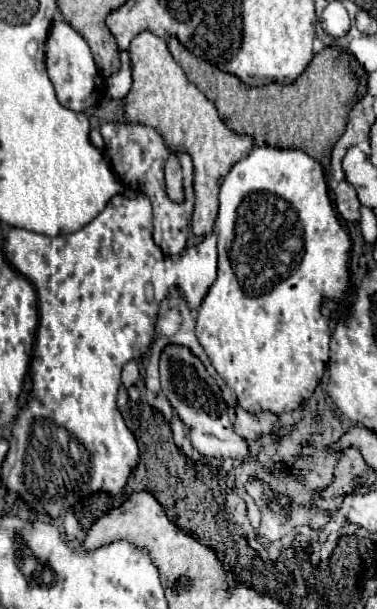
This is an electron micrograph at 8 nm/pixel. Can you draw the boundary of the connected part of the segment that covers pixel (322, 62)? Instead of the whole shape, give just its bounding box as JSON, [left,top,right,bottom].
[167,38,357,162]

